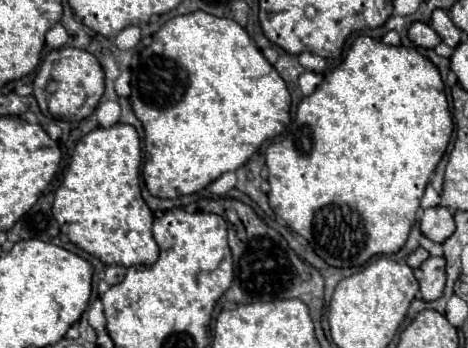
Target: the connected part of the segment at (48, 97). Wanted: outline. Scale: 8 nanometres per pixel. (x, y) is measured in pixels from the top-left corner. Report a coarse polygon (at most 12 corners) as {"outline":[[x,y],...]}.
{"outline":[[62,47],[34,79],[40,111],[86,119],[104,93],[92,53]]}

